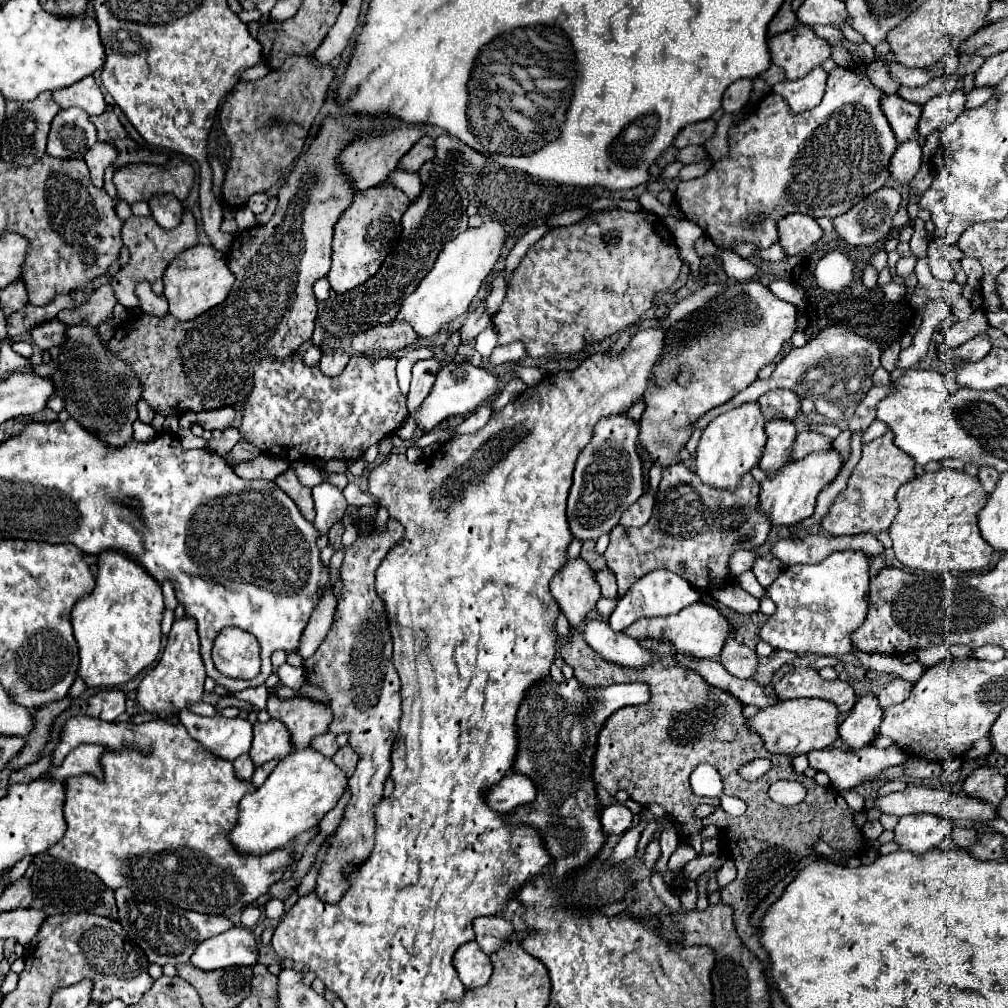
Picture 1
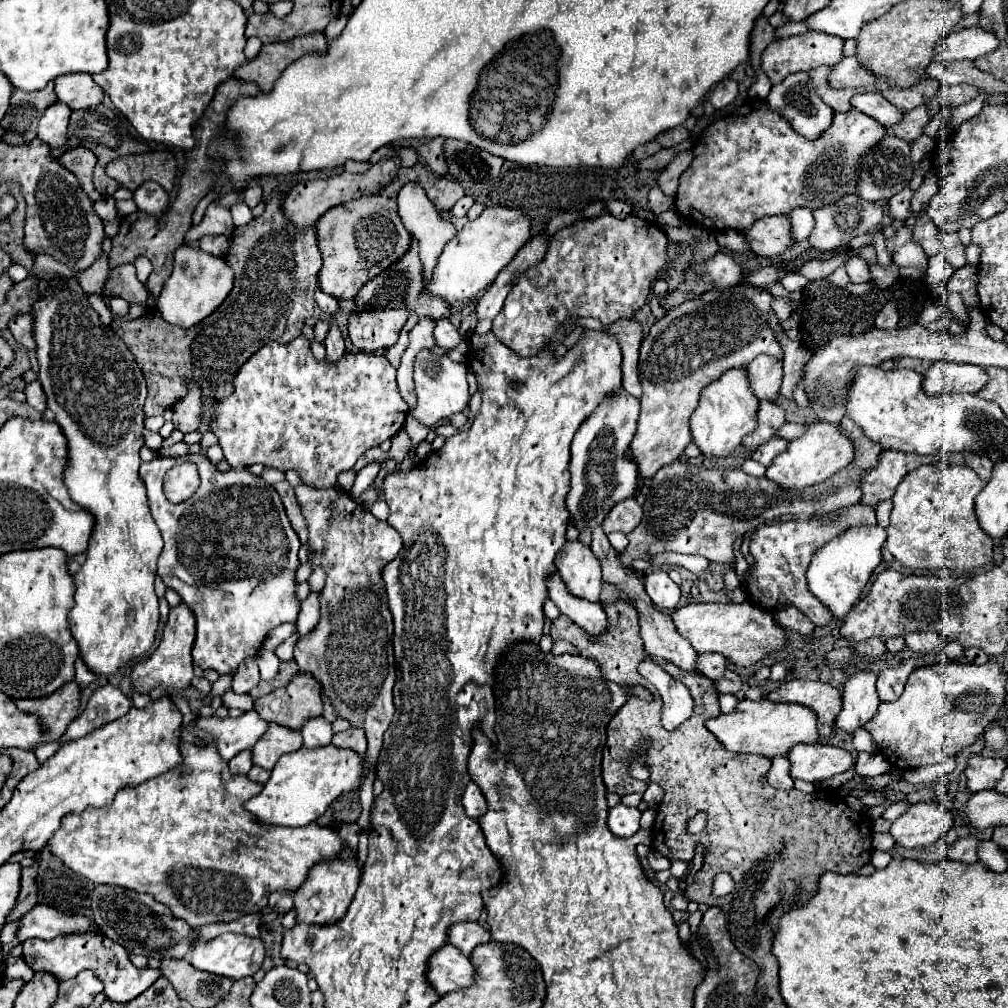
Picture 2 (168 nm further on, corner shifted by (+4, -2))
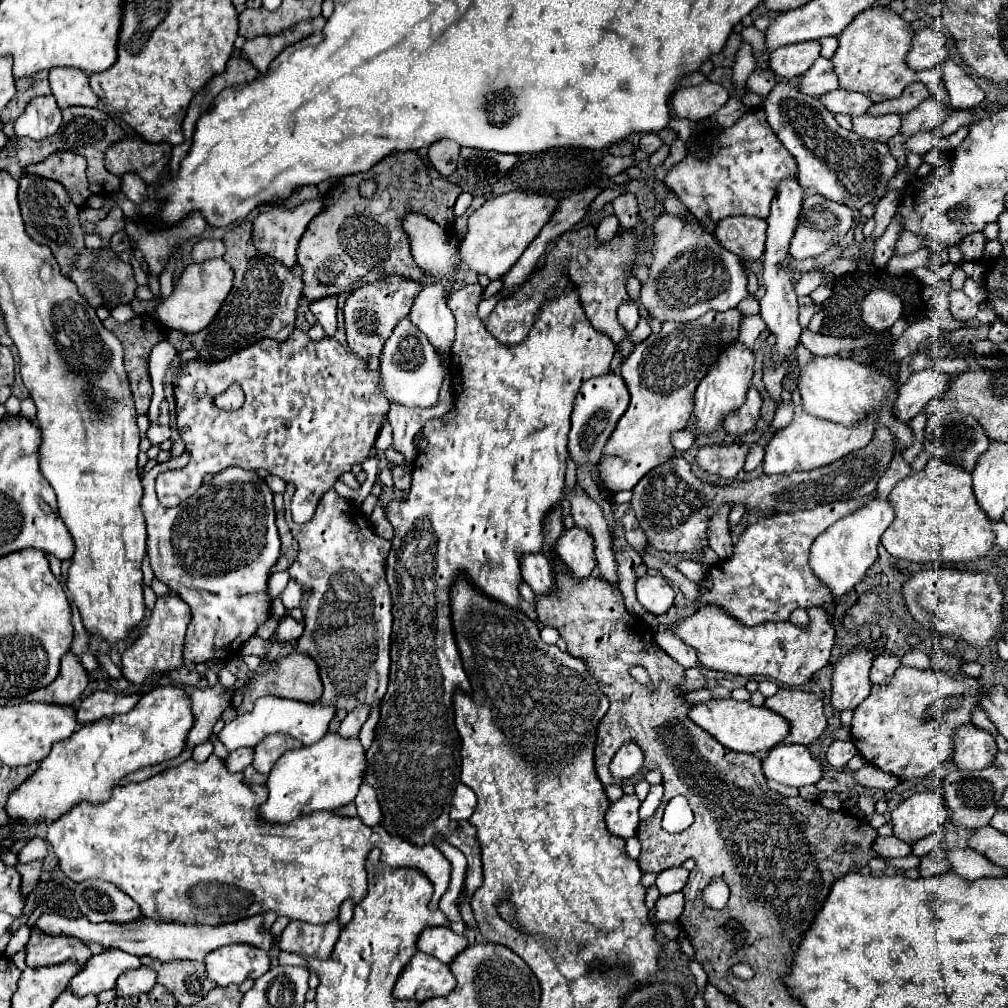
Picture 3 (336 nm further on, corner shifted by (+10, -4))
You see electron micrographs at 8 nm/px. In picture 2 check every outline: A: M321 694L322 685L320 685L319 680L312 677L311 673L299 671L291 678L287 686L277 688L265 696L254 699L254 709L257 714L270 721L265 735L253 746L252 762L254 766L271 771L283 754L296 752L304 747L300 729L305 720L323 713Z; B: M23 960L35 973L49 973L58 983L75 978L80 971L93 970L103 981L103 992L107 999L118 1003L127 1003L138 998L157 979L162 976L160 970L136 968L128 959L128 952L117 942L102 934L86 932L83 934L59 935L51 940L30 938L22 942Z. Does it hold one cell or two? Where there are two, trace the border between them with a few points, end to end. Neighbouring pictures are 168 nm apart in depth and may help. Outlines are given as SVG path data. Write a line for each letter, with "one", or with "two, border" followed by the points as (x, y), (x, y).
A: two, border (270, 723), (275, 722), (299, 729)
B: one

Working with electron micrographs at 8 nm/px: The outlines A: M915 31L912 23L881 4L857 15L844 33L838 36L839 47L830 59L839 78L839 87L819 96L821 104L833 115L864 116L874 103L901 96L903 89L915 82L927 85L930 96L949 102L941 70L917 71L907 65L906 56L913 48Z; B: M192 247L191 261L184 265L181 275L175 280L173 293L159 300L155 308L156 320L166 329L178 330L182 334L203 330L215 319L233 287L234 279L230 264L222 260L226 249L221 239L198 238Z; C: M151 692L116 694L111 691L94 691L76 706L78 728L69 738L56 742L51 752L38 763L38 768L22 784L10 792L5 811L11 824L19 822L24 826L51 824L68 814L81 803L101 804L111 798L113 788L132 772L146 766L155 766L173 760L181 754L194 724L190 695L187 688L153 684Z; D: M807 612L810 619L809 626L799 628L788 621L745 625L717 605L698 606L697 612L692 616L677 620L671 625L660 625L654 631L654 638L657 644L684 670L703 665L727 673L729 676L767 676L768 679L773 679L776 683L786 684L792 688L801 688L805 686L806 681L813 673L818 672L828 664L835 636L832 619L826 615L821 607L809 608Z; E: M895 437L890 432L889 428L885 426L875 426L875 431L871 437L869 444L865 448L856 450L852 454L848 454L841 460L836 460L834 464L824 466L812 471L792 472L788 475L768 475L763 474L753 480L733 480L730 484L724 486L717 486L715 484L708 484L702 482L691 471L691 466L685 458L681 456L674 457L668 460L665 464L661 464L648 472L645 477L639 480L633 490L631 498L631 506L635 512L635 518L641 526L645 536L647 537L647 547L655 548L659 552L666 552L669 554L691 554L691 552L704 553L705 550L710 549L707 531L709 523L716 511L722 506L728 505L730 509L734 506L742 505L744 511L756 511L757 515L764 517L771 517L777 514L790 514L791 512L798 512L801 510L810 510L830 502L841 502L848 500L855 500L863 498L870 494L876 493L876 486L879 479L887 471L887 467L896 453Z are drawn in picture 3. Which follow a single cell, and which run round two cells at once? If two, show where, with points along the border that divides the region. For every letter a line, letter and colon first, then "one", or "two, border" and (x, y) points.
A: two, border (839, 87), (860, 91), (873, 103)
B: two, border (221, 258), (212, 257), (198, 262), (191, 260)
C: two, border (141, 693), (134, 706), (125, 713), (104, 717), (78, 727)
D: two, border (663, 626), (696, 652), (700, 665)
E: one

